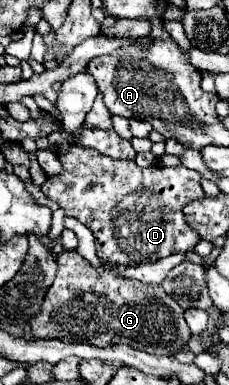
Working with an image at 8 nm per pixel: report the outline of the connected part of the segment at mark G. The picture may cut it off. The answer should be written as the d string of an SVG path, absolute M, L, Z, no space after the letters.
M64 250L56 262L58 274L44 296L44 306L28 322L32 338L58 338L62 342L88 342L94 346L128 344L156 356L174 356L192 338L184 310L172 296L164 294L162 286L120 276L110 268L98 272L76 250Z

